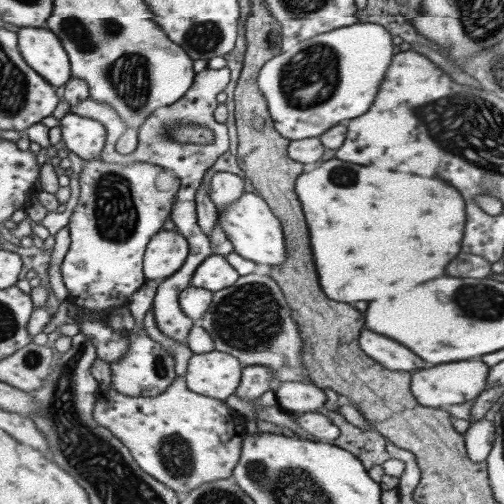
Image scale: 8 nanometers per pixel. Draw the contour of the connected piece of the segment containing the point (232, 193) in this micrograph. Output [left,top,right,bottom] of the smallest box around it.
[210,172,244,210]

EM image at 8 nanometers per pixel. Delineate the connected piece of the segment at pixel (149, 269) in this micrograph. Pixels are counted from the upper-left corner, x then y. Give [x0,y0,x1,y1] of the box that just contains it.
[143,229,189,281]

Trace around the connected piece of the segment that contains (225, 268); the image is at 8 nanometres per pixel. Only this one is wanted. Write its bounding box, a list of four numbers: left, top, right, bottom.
[191,254,238,293]

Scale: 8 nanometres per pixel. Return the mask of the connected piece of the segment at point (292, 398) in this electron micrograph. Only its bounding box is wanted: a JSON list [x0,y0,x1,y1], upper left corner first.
[275,381,329,413]

